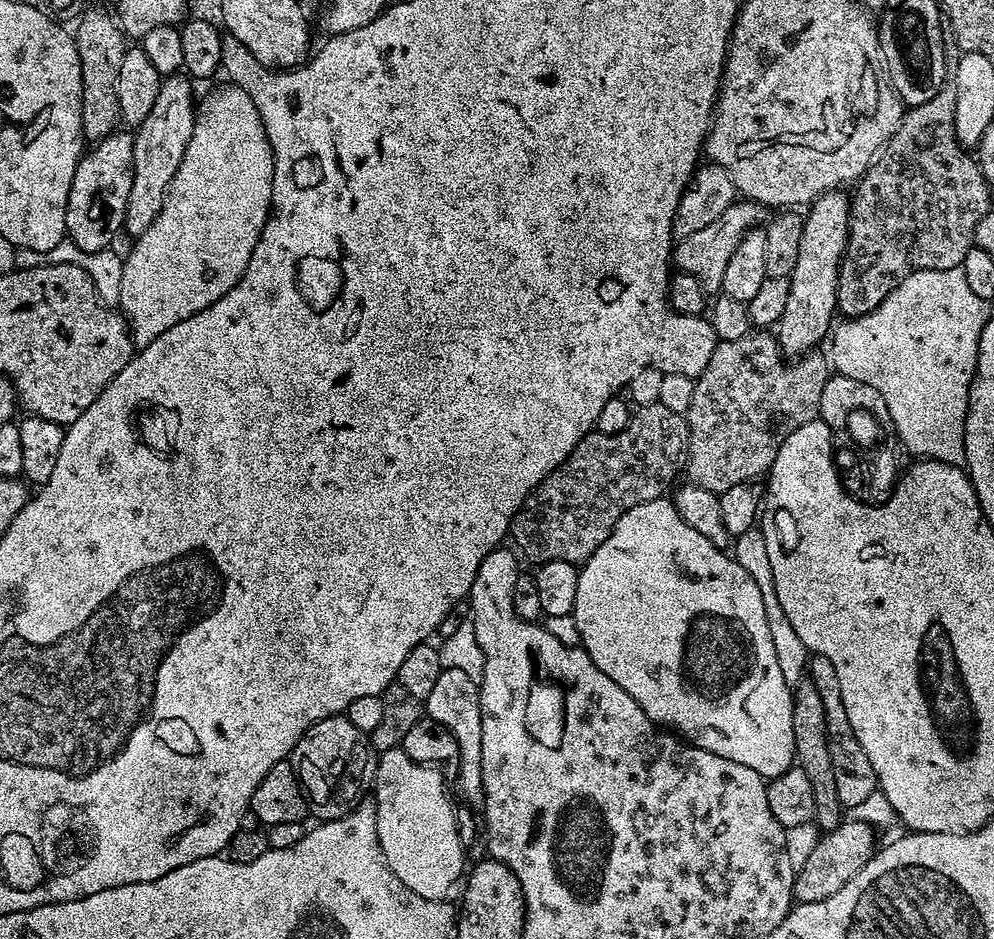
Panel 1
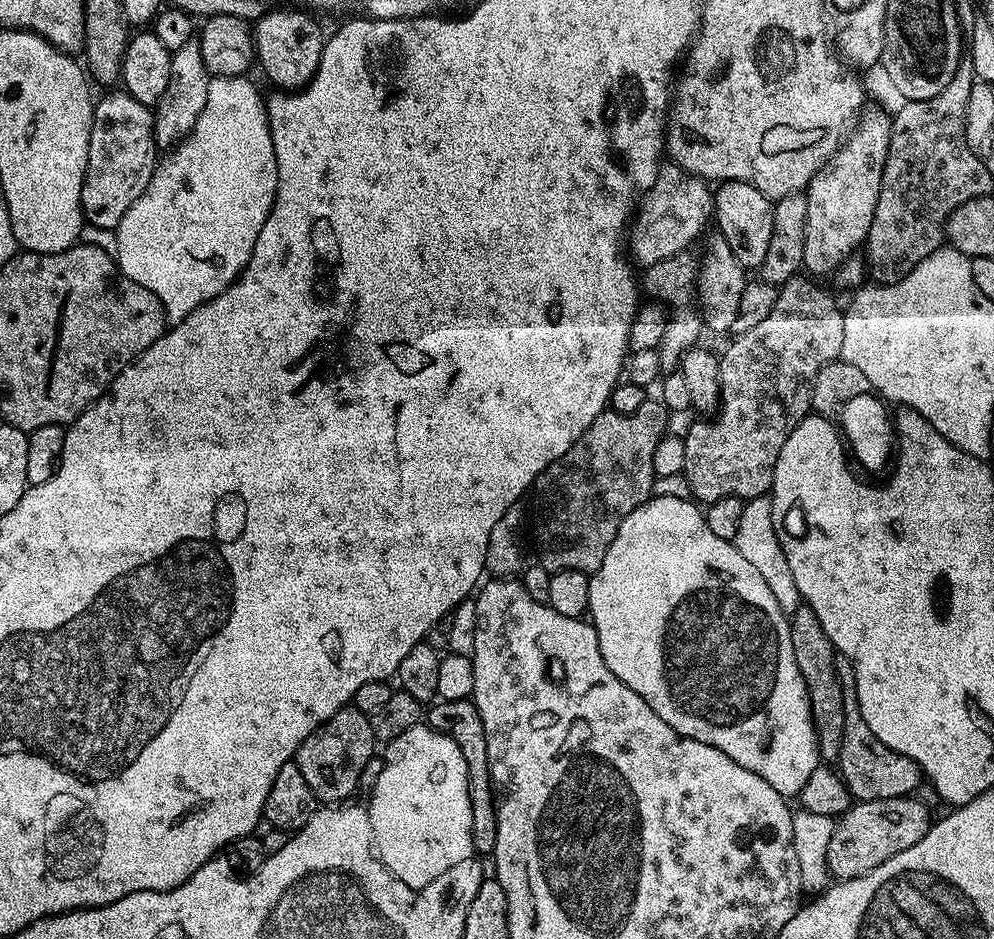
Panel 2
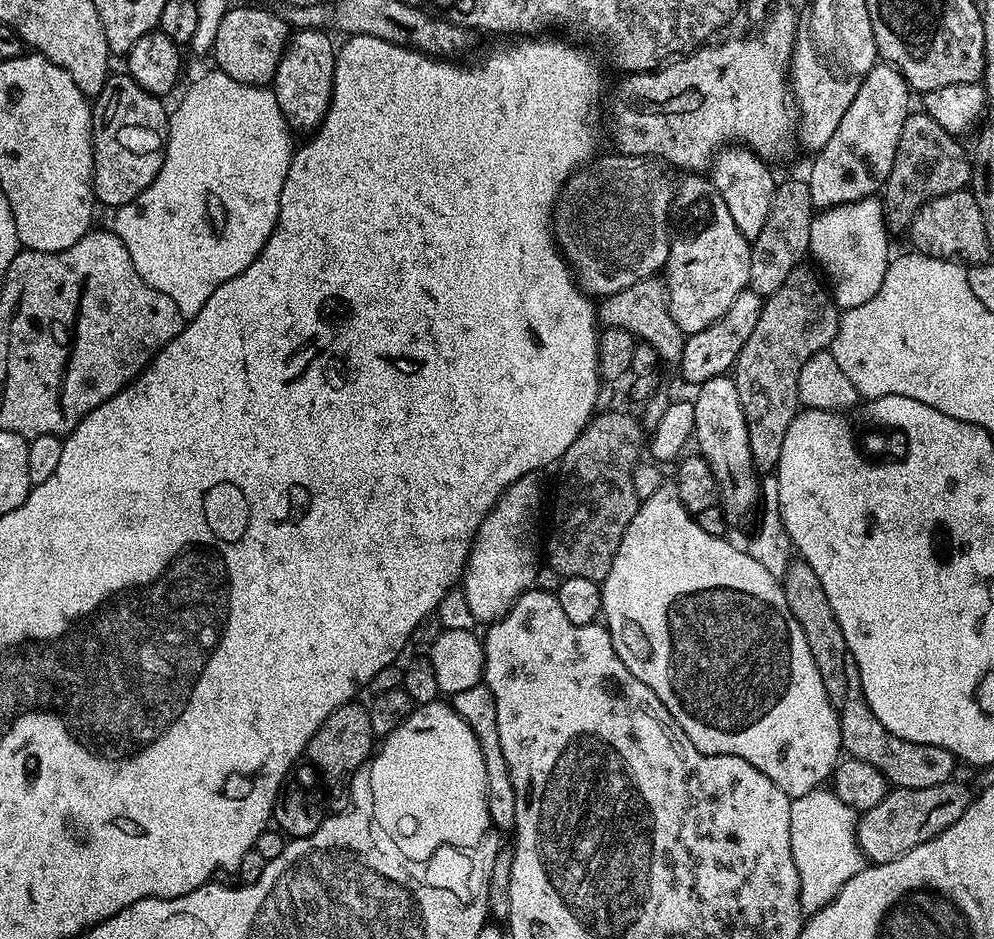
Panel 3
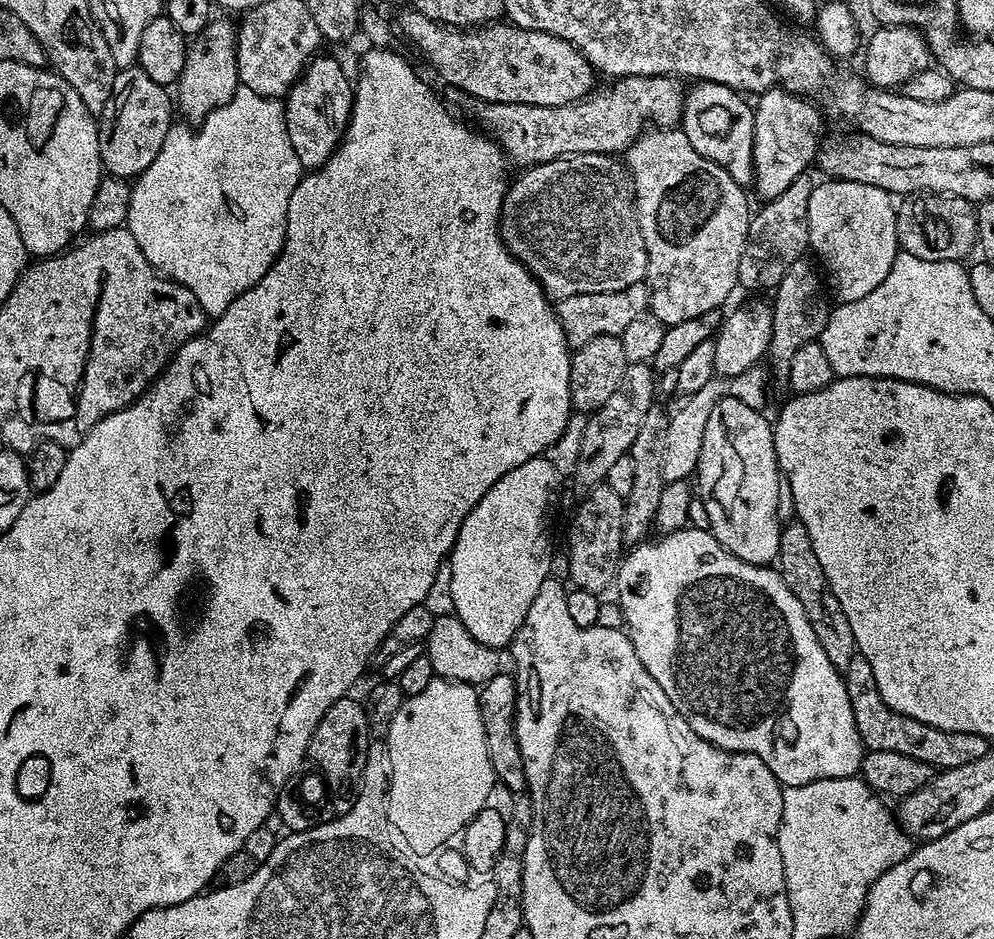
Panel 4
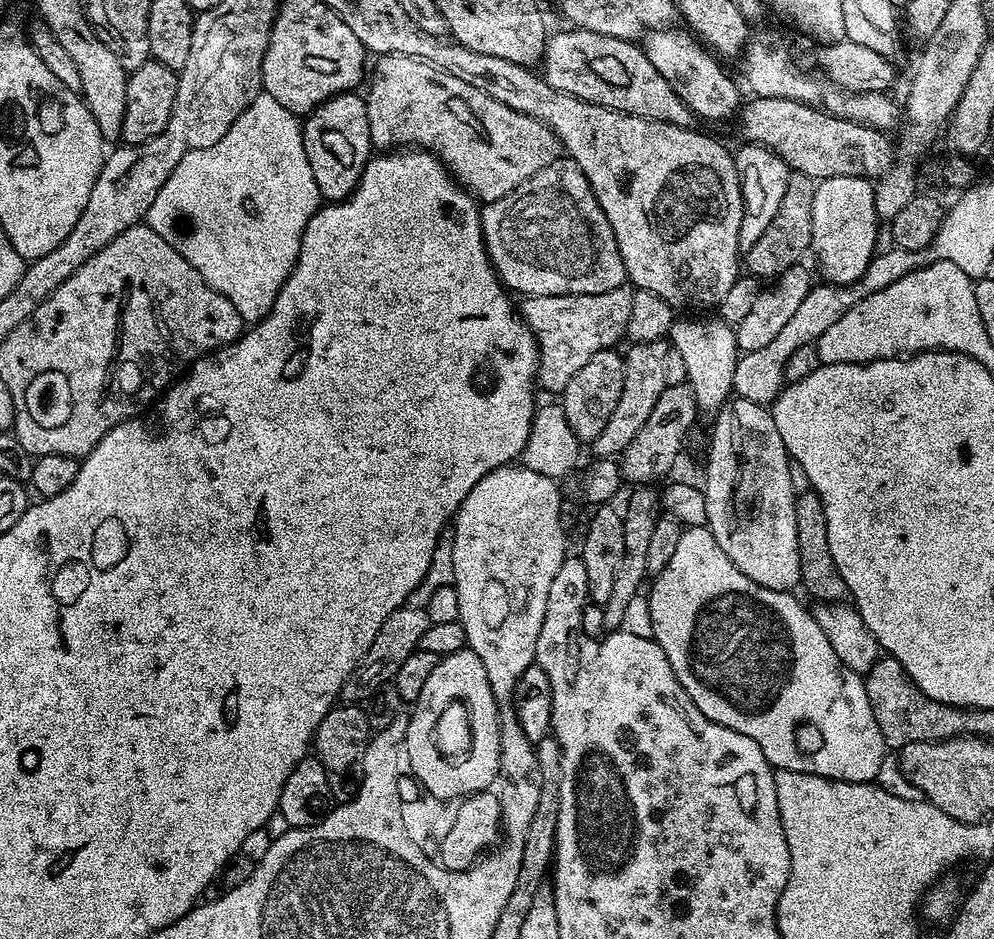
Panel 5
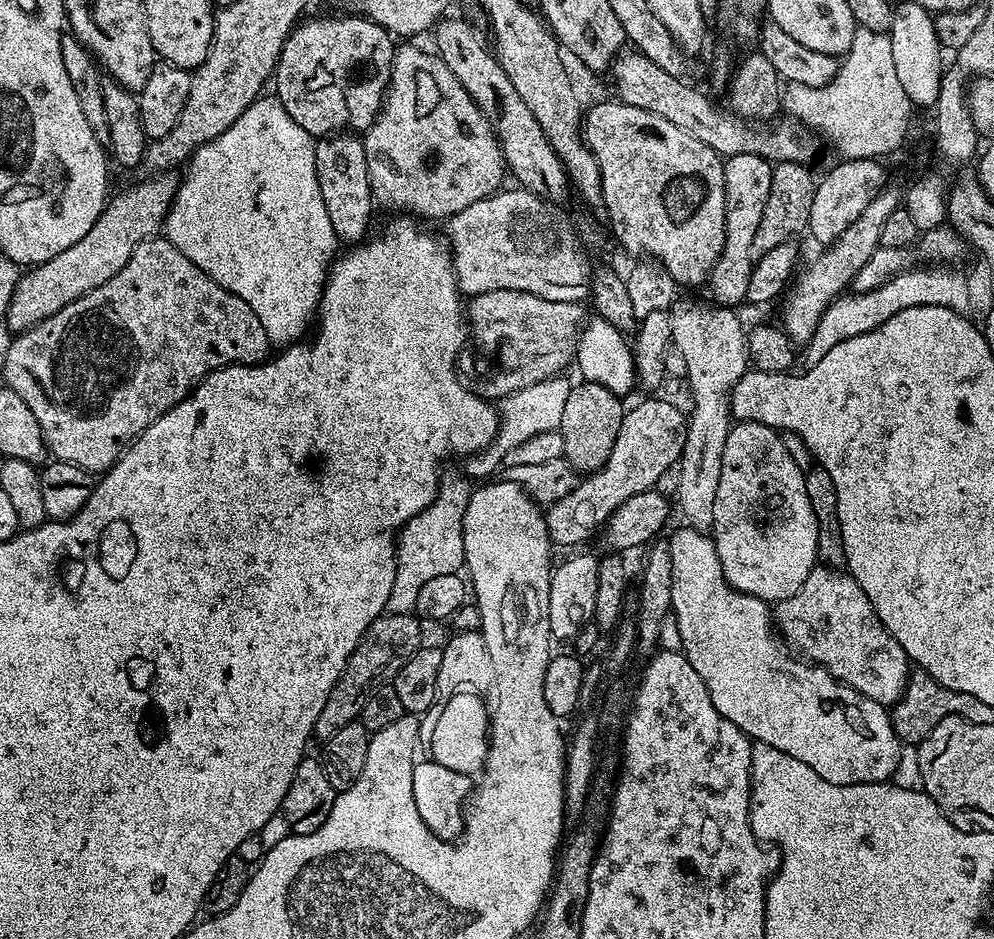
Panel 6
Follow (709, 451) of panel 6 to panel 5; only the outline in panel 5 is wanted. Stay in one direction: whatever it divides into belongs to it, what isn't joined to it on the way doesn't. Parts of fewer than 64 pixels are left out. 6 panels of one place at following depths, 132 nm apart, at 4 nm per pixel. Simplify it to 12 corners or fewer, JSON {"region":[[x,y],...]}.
{"region":[[673,319],[670,344],[686,361],[701,413],[733,395],[733,325]]}

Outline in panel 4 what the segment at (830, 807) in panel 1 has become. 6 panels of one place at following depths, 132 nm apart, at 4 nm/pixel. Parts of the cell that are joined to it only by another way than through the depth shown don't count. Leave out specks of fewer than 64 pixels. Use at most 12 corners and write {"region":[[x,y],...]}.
{"region":[[806,526],[780,529],[775,563],[826,658],[858,655],[854,630],[814,558]]}

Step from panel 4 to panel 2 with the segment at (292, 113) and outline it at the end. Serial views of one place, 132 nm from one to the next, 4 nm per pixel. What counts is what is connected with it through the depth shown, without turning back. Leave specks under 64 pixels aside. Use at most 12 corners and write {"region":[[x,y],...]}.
{"region":[[304,10],[255,21],[258,68],[280,90],[314,78],[325,33]]}

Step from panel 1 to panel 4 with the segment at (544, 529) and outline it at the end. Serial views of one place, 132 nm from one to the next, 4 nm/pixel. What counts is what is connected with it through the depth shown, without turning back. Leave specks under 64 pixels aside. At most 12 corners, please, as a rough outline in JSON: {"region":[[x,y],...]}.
{"region":[[606,482],[572,516],[569,581],[604,594],[620,568],[623,506]]}

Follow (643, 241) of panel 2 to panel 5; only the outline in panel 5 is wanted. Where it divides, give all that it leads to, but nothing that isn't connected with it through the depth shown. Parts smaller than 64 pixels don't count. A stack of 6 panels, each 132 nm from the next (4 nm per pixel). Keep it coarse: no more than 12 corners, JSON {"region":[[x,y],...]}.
{"region":[[557,158],[484,204],[484,248],[524,296],[625,283],[586,174]]}

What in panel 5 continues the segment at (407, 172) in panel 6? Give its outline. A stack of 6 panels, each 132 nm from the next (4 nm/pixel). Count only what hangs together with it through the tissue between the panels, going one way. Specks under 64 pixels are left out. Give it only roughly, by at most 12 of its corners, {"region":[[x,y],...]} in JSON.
{"region":[[376,56],[373,145],[419,146],[489,204],[559,138],[470,82]]}

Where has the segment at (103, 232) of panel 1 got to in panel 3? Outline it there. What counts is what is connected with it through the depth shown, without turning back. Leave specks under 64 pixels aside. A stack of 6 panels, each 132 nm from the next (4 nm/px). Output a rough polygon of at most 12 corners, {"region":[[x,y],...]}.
{"region":[[127,74],[92,104],[92,187],[112,210],[158,174],[169,109]]}

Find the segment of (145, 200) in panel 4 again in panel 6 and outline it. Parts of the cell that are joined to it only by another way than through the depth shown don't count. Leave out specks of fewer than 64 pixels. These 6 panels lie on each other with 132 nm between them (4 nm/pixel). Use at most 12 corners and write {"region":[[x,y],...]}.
{"region":[[257,98],[162,232],[273,345],[338,252],[316,140]]}

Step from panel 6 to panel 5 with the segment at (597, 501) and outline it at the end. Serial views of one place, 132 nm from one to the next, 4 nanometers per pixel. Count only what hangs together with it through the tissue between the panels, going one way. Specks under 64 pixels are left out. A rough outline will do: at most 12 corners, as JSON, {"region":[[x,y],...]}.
{"region":[[687,383],[667,385],[626,445],[621,477],[644,486],[676,464],[695,416]]}

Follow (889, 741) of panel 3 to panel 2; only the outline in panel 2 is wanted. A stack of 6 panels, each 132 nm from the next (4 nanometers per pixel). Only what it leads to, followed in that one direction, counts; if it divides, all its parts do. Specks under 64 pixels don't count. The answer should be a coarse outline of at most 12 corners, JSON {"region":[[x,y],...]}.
{"region":[[850,658],[835,670],[846,714],[838,771],[857,801],[912,796],[918,762],[874,738]]}

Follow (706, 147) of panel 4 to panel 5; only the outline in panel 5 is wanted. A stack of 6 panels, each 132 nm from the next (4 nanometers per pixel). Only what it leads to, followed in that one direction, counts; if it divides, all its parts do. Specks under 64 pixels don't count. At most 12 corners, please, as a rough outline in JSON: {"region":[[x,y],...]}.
{"region":[[645,32],[654,70],[704,120],[733,119],[741,85],[695,35]]}

